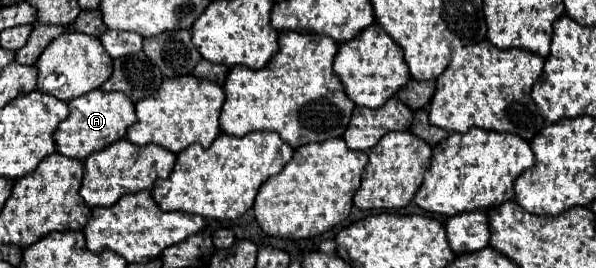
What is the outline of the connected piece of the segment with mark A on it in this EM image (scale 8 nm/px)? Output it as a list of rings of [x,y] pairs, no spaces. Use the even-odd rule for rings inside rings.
[[[94,89],[82,97],[76,97],[68,103],[70,115],[56,127],[54,131],[54,143],[56,151],[66,157],[74,159],[86,159],[90,153],[104,149],[106,145],[122,139],[126,135],[126,129],[136,121],[134,115],[134,103],[120,93],[104,93],[102,89]]]

